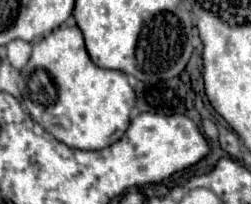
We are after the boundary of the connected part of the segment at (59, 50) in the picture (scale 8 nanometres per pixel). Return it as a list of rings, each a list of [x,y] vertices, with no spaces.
[[[60,25],[48,37],[34,43],[32,57],[22,69],[22,79],[26,83],[26,107],[30,117],[42,125],[46,133],[74,149],[104,149],[118,141],[130,123],[130,111],[136,103],[134,89],[128,83],[128,77],[122,71],[110,71],[96,67],[84,47],[84,39],[78,27]]]

